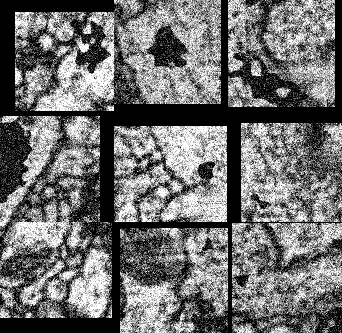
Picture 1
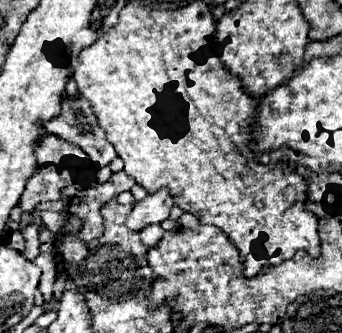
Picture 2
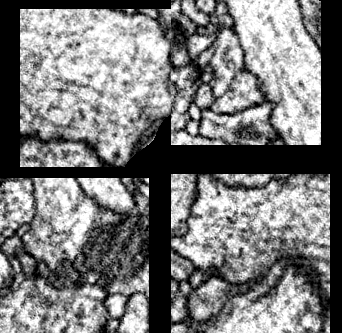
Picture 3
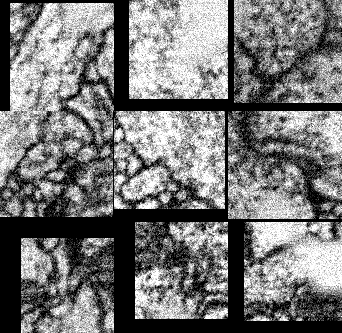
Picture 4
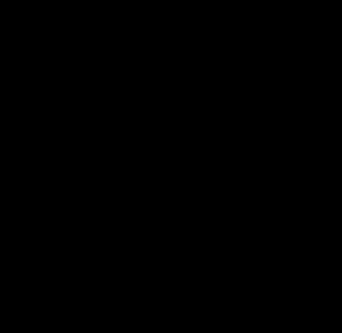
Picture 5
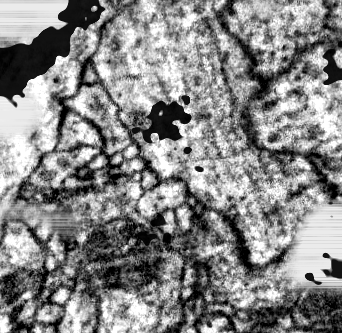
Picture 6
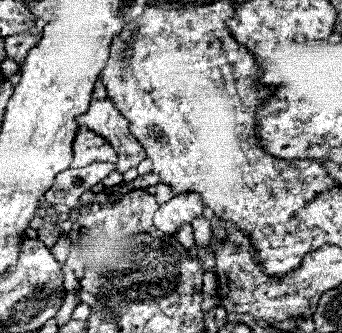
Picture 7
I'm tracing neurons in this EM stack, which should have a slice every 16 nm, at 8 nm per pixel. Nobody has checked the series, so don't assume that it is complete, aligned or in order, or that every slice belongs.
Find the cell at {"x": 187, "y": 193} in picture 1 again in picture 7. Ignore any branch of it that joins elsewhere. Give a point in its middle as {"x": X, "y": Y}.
{"x": 183, "y": 209}

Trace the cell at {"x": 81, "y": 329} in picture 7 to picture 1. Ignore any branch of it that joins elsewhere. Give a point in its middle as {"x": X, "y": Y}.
{"x": 57, "y": 291}

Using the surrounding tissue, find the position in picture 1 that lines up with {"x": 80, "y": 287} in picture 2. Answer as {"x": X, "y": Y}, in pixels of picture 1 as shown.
{"x": 107, "y": 245}

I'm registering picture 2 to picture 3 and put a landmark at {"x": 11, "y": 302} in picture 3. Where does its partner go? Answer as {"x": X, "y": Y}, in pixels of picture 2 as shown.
{"x": 221, "y": 316}

